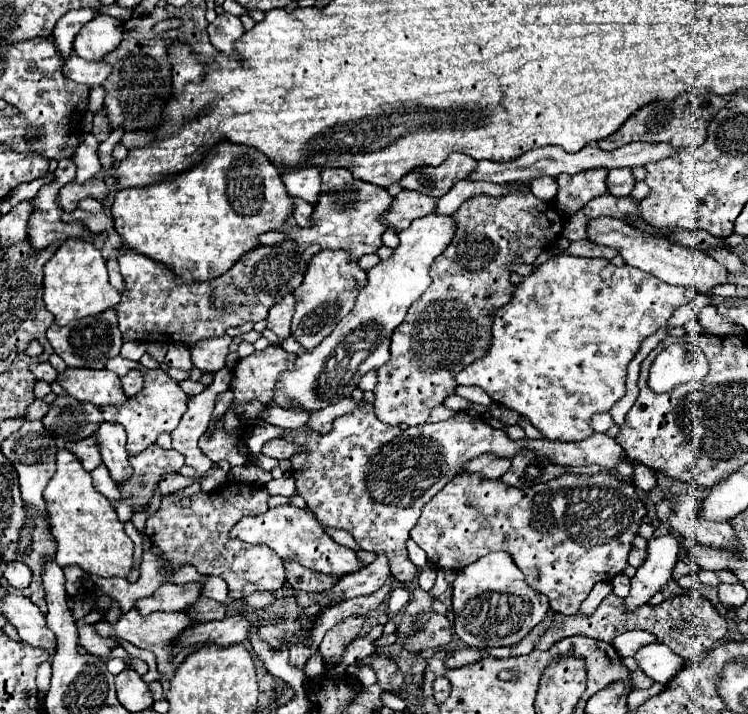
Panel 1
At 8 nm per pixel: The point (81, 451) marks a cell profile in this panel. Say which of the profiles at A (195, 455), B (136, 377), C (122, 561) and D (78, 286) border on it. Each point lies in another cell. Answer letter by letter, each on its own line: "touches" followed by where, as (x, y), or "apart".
A: apart
B: apart
C: touches (77, 458)
D: apart

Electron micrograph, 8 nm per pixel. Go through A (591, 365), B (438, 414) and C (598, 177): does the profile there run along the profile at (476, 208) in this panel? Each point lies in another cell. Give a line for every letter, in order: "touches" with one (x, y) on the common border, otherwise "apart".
A: touches (490, 339)
B: touches (431, 411)
C: touches (557, 209)

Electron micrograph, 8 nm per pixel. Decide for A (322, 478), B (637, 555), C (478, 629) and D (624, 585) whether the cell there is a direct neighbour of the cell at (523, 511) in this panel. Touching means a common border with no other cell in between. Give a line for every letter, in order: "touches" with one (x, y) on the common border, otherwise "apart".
A: touches (430, 499)
B: touches (630, 549)
C: touches (518, 568)
D: touches (614, 575)

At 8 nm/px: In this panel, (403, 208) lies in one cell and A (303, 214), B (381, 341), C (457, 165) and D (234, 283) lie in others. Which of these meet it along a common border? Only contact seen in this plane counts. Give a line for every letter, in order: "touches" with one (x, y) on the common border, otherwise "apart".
A: apart
B: touches (413, 221)
C: touches (420, 192)
D: touches (383, 212)

